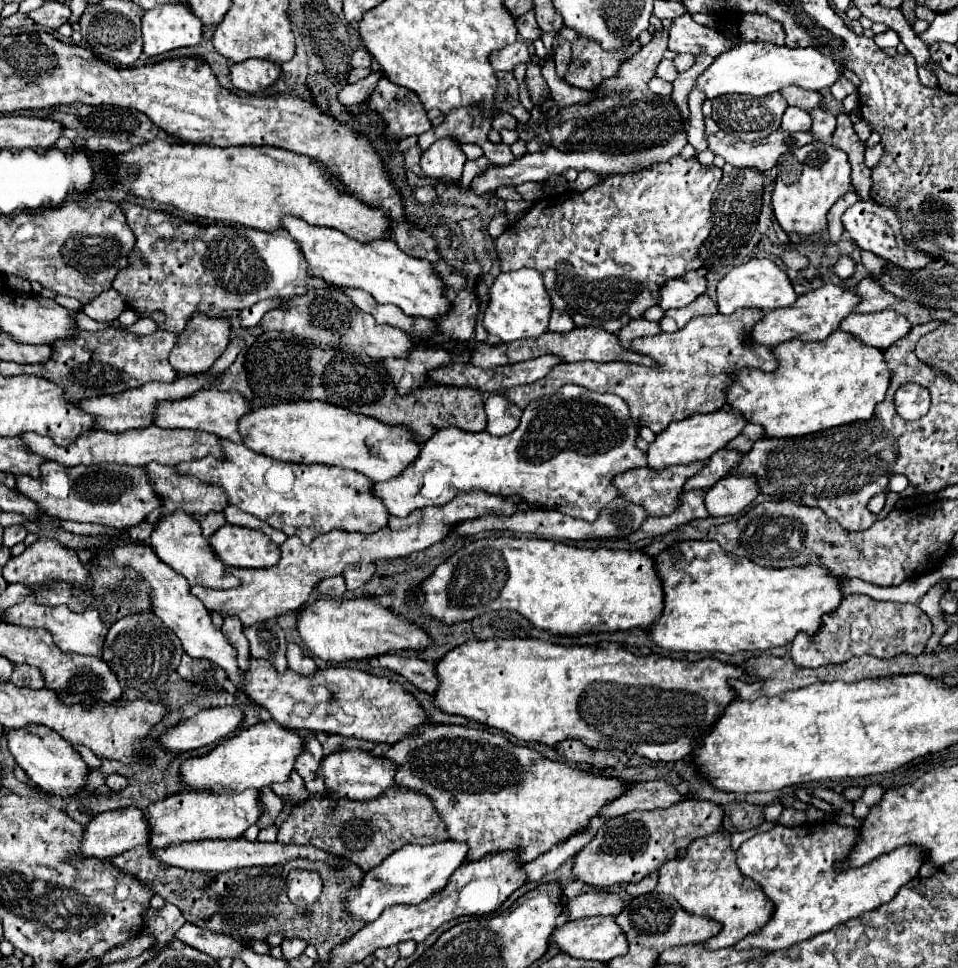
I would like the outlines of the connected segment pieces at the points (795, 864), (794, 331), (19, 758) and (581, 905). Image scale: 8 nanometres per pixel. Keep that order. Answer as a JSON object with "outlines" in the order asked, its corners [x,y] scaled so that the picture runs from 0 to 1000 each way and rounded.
{"outlines":[[[[860,848],[848,854],[816,854],[810,852],[802,861],[793,861],[772,873],[770,896],[787,908],[802,929],[808,933],[806,949],[789,964],[777,968],[768,980],[812,982],[833,972],[860,964],[898,943],[916,939],[933,929],[937,918],[954,908],[967,889],[967,881],[958,873],[937,875],[914,885],[900,896],[883,896],[873,900],[875,889],[883,887],[898,865],[898,856],[881,854],[873,848]]],[[[860,294],[856,299],[835,305],[829,311],[829,315],[825,315],[825,317],[802,321],[795,327],[795,332],[789,334],[789,338],[785,340],[785,350],[787,350],[787,354],[806,356],[806,358],[814,356],[818,352],[825,352],[829,348],[839,350],[839,352],[858,352],[877,338],[879,330],[891,321],[896,311],[898,311],[898,307],[885,299],[879,299],[875,294]]],[[[44,749],[13,753],[8,757],[8,774],[13,776],[19,792],[25,794],[25,799],[31,803],[31,807],[48,819],[61,823],[77,823],[90,813],[90,803],[94,799],[92,790],[71,765],[65,765],[65,761],[61,763],[58,757],[52,757],[52,753],[44,753]]],[[[614,920],[599,929],[589,929],[593,949],[605,949],[616,945],[645,945],[653,935],[651,929],[635,920]]]]}

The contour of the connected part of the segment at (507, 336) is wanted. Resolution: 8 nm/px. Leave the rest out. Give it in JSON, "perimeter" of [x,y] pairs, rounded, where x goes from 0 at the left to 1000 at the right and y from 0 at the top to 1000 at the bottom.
{"perimeter":[[[543,278],[532,282],[522,282],[511,296],[511,315],[505,323],[505,338],[511,346],[526,354],[541,350],[557,350],[572,342],[572,330],[576,323],[574,305],[570,303],[566,282],[559,278]]]}

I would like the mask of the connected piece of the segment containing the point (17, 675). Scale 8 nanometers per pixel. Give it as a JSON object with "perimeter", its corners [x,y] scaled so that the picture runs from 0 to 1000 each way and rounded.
{"perimeter":[[[17,687],[10,704],[19,710],[31,710],[31,712],[42,712],[46,710],[46,701],[40,689],[33,687]]]}

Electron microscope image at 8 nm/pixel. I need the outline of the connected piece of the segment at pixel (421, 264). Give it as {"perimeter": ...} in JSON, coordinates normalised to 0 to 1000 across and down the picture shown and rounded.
{"perimeter":[[[299,224],[299,228],[294,228],[294,235],[313,253],[324,280],[338,290],[378,299],[386,303],[395,313],[409,313],[418,317],[426,327],[457,330],[463,327],[472,317],[470,309],[463,305],[463,290],[453,280],[453,276],[445,268],[424,263],[409,247],[376,251],[351,237],[311,228],[311,224]]]}

